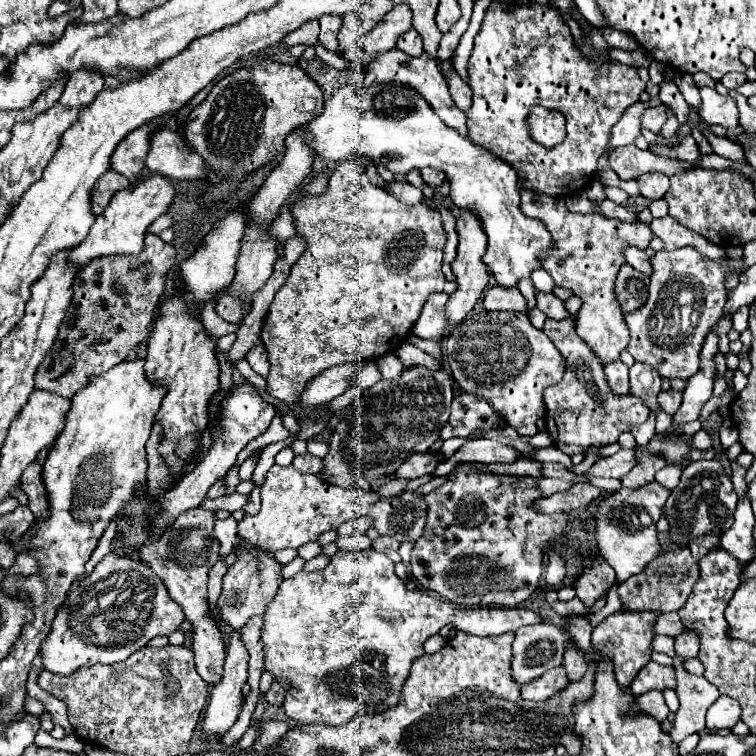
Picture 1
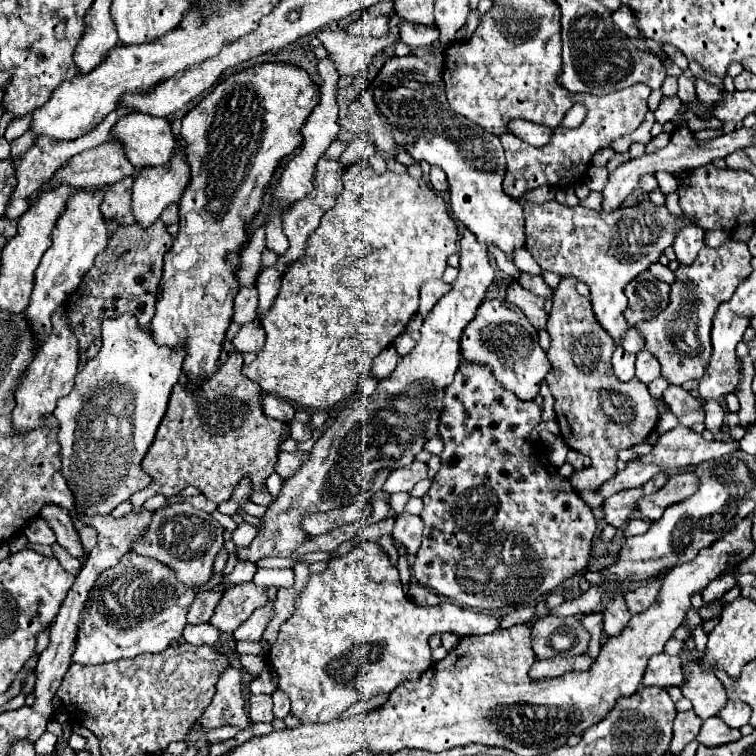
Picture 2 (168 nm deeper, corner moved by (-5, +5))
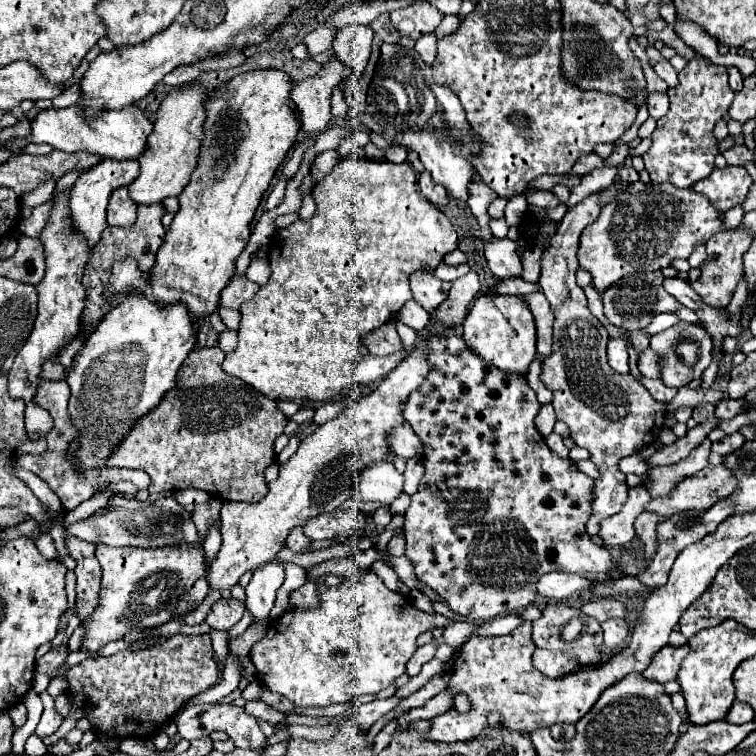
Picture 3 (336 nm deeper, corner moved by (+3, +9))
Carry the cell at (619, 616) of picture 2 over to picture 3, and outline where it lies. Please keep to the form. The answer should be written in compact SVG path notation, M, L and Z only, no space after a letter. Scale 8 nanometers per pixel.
M608 619L602 623L604 629L604 645L606 649L614 651L624 647L626 637L628 637L628 623L624 619Z

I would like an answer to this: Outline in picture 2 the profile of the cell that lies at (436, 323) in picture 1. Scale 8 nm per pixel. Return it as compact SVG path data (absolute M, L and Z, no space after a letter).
M442 279L426 281L426 283L420 287L420 309L418 309L418 313L420 313L422 317L426 317L426 315L432 311L432 307L436 305L436 301L438 301L442 295L446 295L448 291L450 291L450 285L444 283Z

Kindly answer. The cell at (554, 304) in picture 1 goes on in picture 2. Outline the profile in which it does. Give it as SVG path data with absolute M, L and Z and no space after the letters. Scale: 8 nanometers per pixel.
M518 273L512 277L518 285L522 285L524 289L528 289L534 295L540 295L544 299L552 299L552 289L544 283L544 279L540 275L532 275L532 273Z

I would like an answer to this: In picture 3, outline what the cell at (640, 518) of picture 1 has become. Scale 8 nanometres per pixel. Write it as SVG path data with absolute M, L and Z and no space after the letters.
M708 465L706 469L678 481L668 495L650 499L650 503L646 503L646 511L656 515L674 515L688 509L704 511L720 497L732 493L734 487L736 481L726 467Z

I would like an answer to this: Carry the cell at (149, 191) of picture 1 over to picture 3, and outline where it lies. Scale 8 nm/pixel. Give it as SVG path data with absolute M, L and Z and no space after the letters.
M202 87L182 89L176 93L170 93L156 115L154 131L150 133L150 149L140 157L140 173L138 177L128 185L130 199L134 203L152 205L162 203L166 197L178 195L190 181L192 169L196 167L196 153L202 137L202 123L204 123L204 105L206 105L206 91Z

